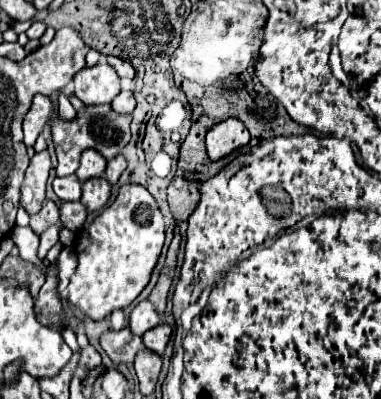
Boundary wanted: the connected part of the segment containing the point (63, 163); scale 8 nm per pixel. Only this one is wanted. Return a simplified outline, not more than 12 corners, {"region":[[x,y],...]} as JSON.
{"region":[[86,106],[74,120],[52,118],[56,176],[76,172],[94,134],[112,134],[112,156],[130,142],[130,114]]}

